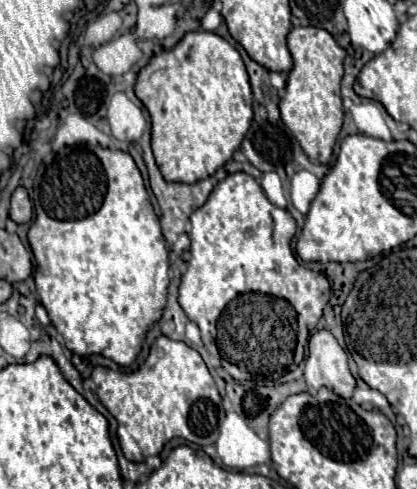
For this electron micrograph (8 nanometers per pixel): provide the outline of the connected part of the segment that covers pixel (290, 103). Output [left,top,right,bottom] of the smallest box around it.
[279,26,345,164]

